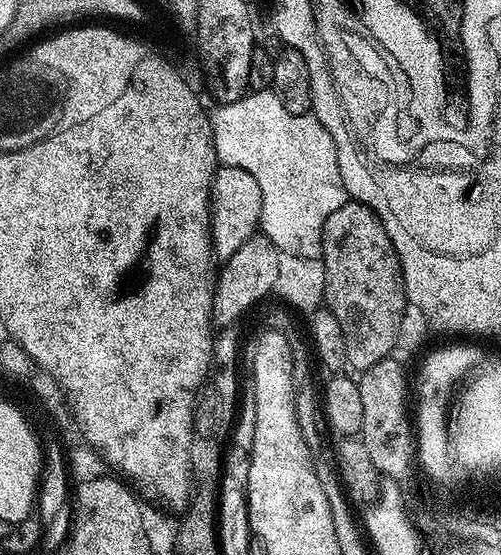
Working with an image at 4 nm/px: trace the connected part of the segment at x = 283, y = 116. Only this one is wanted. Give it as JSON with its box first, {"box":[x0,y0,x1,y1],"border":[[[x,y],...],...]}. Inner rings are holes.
{"box":[209,89,347,259],"border":[[[272,89],[247,92],[239,100],[226,102],[216,108],[217,111],[209,114],[209,123],[213,129],[213,147],[218,163],[251,172],[259,184],[259,192],[263,192],[260,233],[268,236],[284,253],[320,259],[323,224],[327,224],[327,216],[343,208],[347,200],[331,132],[327,132],[327,128],[323,128],[323,124],[312,113],[287,112]]]}

